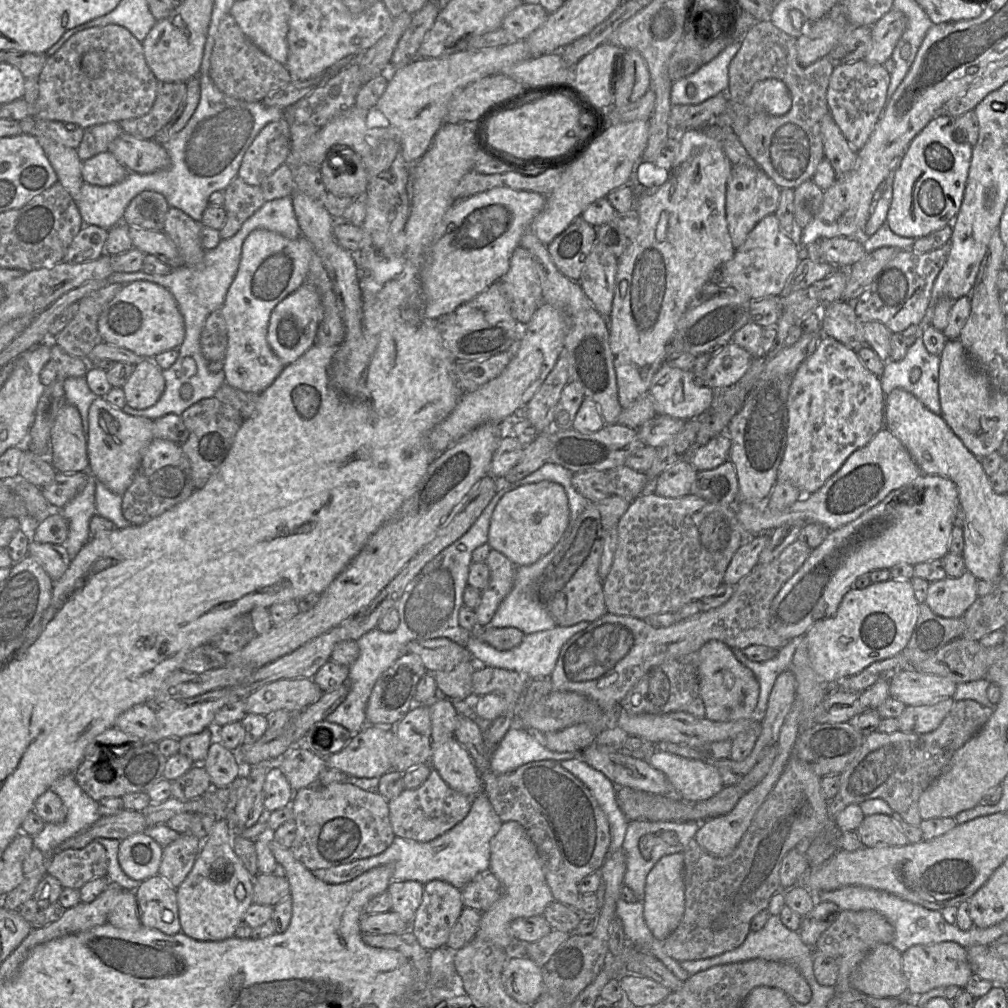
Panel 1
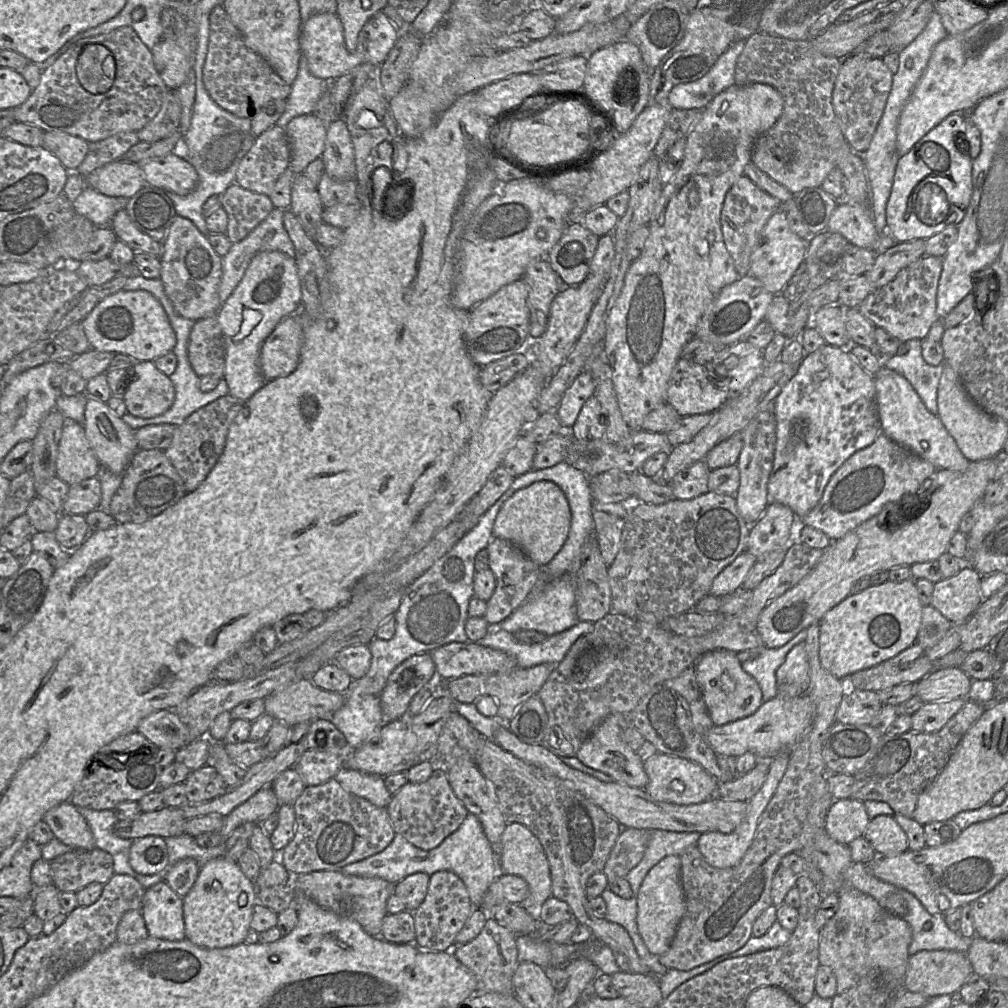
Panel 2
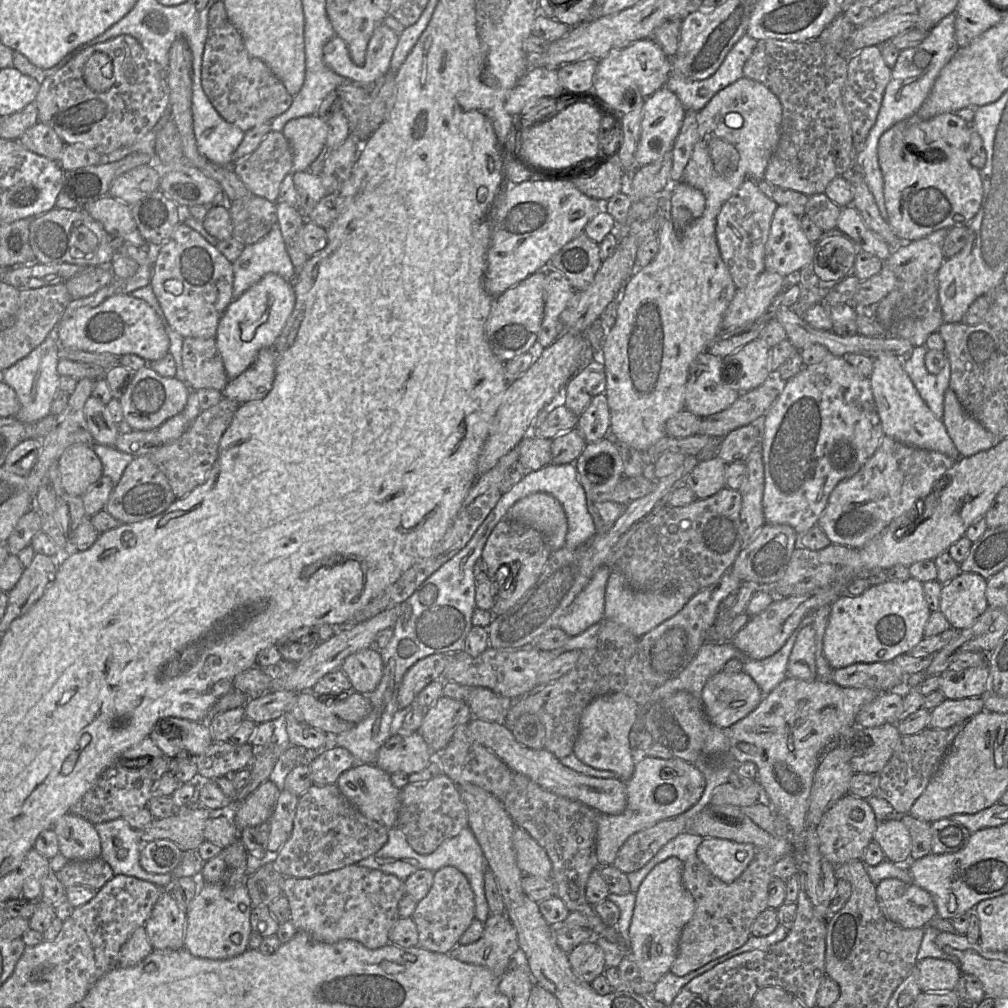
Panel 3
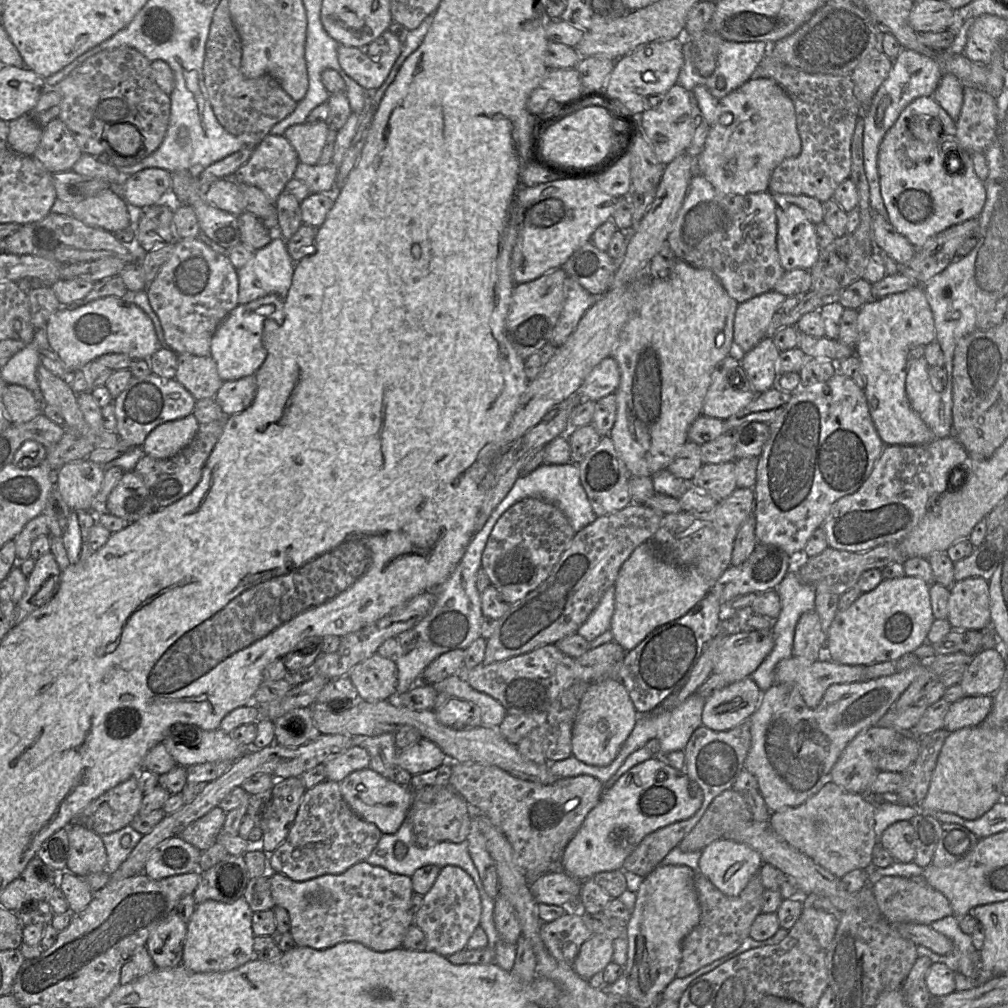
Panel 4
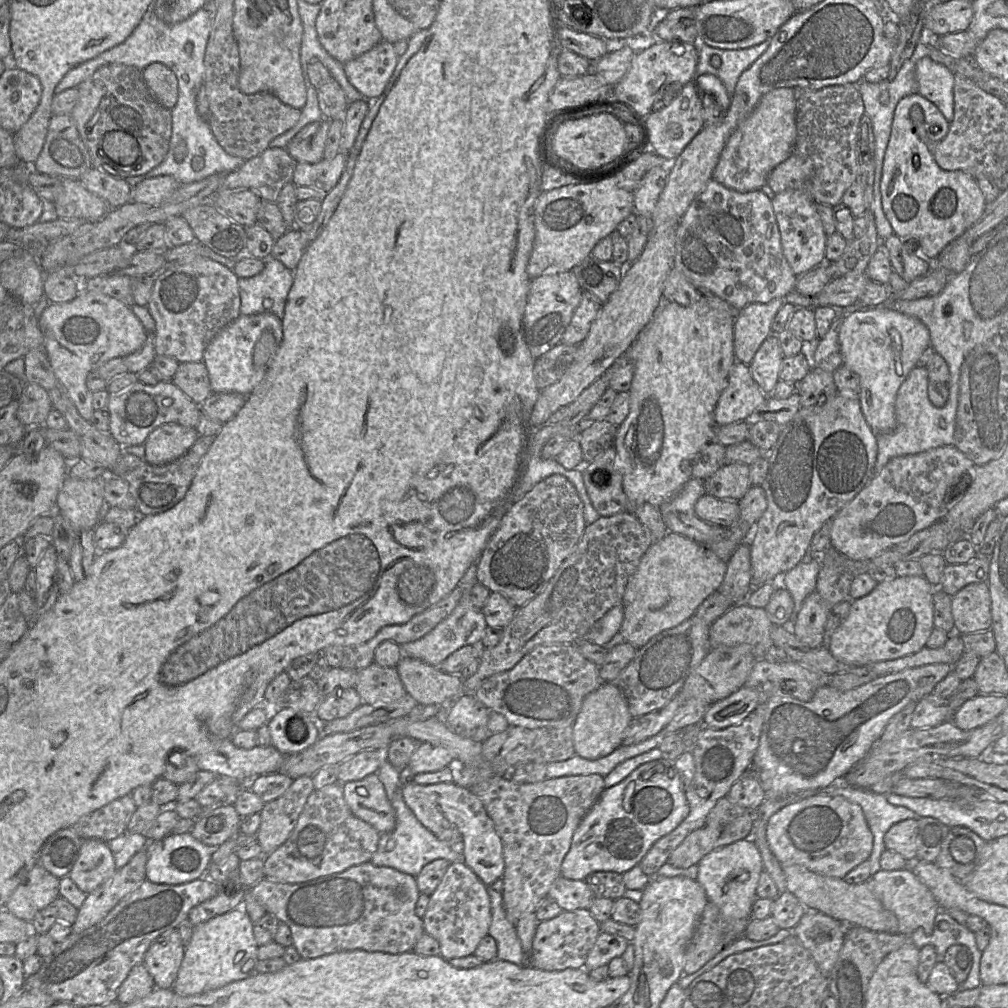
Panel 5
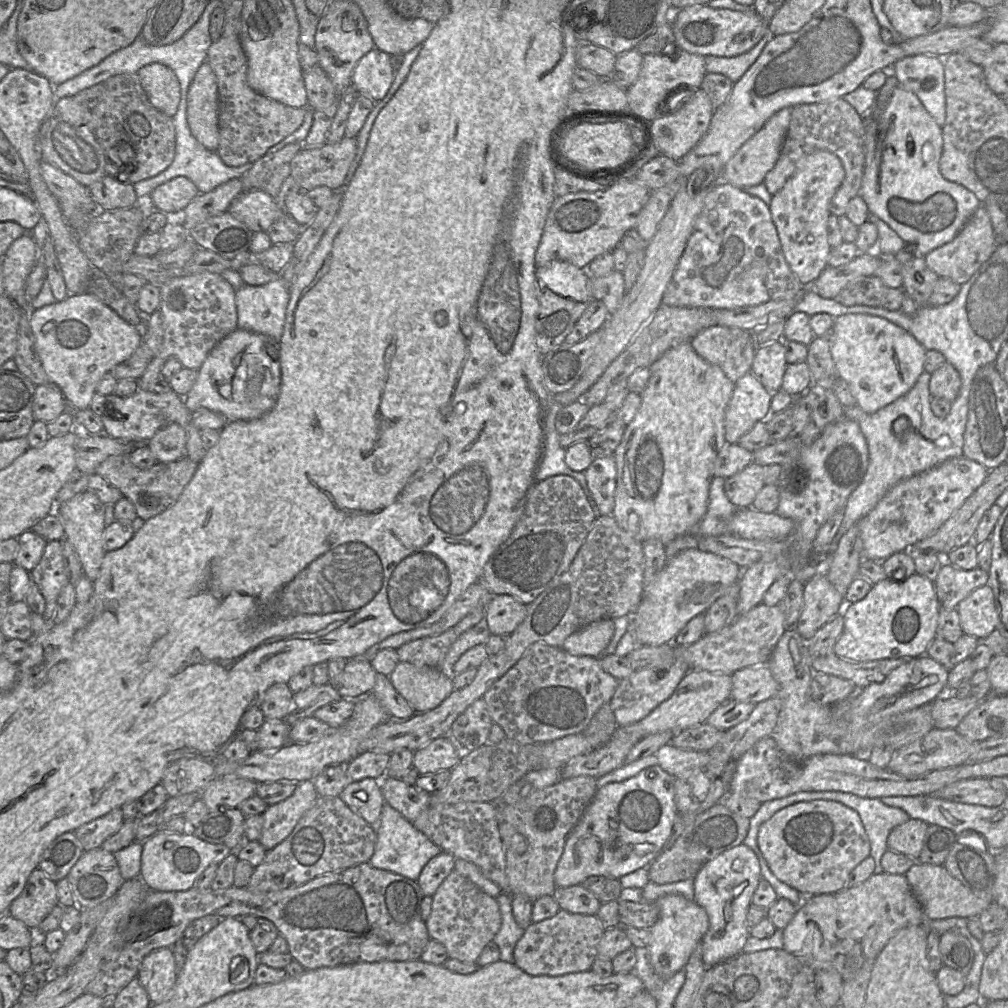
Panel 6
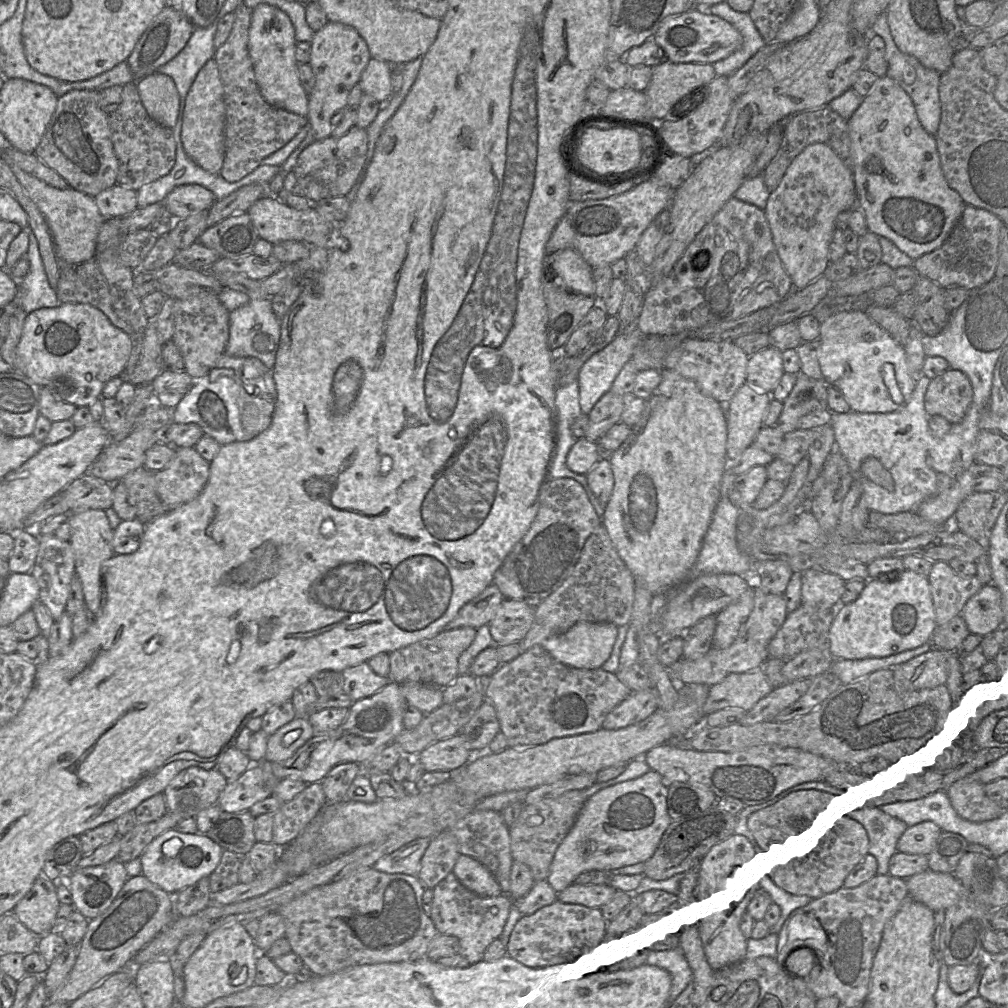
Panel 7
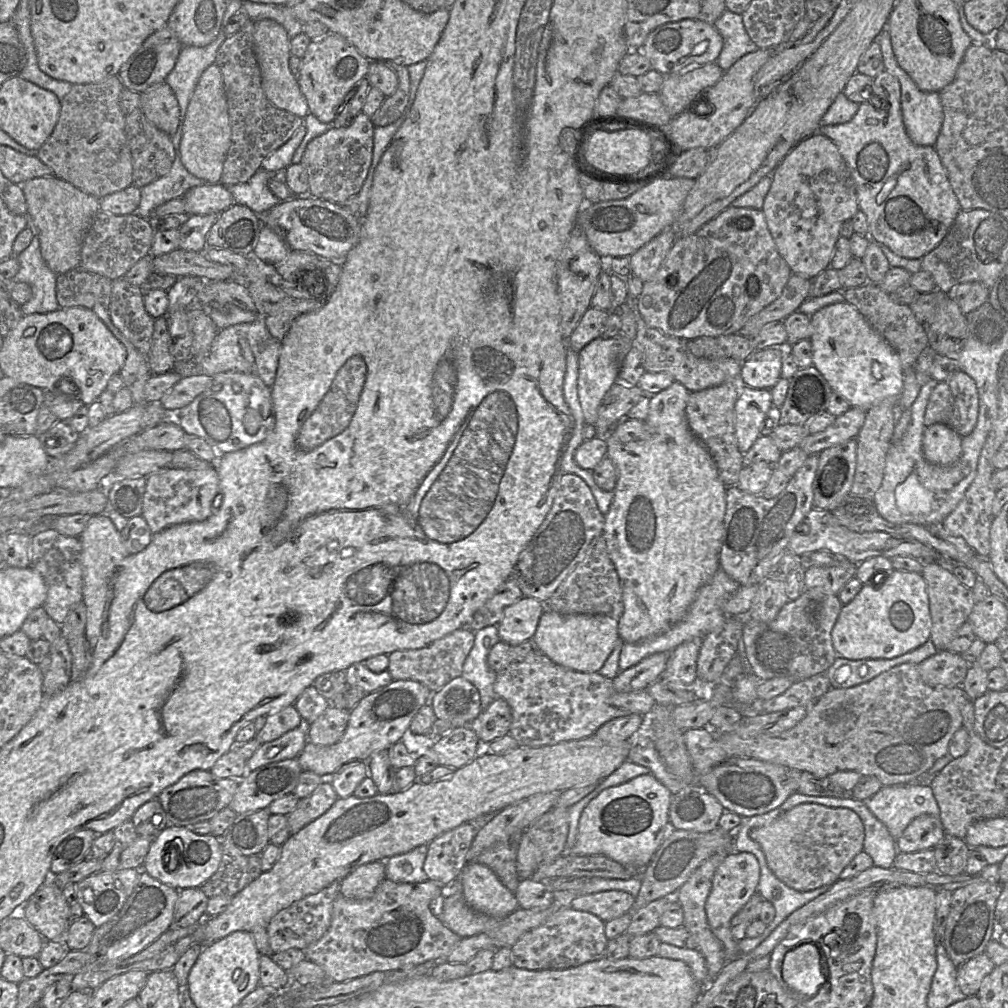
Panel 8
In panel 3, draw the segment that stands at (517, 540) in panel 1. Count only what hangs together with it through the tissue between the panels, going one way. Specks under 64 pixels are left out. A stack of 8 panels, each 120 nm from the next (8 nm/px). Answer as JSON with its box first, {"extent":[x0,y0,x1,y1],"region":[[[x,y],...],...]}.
{"extent":[506,492,567,552],"region":[[[537,492],[522,498],[509,509],[506,518],[541,532],[551,552],[565,546],[567,515],[562,504],[548,493]]]}

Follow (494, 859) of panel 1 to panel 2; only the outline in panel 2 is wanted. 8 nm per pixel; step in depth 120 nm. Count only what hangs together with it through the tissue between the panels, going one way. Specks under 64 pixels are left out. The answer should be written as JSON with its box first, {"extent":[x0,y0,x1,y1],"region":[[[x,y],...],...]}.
{"extent":[499,823,552,911],"region":[[[508,823],[501,837],[499,873],[522,877],[529,886],[529,895],[522,904],[530,911],[536,911],[550,896],[552,882],[548,859],[538,838],[524,825]]]}

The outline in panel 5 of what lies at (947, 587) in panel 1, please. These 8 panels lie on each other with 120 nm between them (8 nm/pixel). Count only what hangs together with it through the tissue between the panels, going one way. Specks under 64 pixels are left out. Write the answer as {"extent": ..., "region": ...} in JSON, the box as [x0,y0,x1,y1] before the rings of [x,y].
{"extent":[951,582,991,634],"region":[[[987,582],[970,583],[951,597],[953,633],[970,634],[991,629],[991,596]]]}

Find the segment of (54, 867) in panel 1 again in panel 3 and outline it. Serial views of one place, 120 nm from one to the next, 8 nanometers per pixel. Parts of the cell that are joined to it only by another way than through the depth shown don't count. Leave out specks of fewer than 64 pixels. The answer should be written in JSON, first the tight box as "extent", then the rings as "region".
{"extent":[56,857,115,890],"region":[[[102,857],[69,861],[56,873],[64,888],[84,886],[99,890],[115,874]]]}

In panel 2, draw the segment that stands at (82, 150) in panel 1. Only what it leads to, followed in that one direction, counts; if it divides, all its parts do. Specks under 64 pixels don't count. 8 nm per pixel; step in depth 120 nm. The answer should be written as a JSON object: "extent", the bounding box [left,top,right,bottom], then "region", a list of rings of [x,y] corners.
{"extent":[77,132,139,178],"region":[[[120,132],[97,142],[89,142],[87,155],[77,172],[86,178],[95,169],[122,159],[139,142],[136,132]]]}

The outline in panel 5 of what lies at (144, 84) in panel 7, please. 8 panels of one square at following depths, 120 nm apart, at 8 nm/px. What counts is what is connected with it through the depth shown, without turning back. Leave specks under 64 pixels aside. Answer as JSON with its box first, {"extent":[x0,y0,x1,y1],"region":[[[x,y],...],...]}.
{"extent":[142,62,179,109],"region":[[[160,62],[149,64],[142,70],[142,74],[155,99],[165,108],[173,109],[179,96],[176,74]]]}

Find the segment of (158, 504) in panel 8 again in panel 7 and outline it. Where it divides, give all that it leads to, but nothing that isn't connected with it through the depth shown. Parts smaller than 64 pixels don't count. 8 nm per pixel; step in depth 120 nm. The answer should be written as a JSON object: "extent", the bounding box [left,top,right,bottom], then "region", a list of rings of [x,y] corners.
{"extent":[155,447,210,511],"region":[[[195,447],[176,448],[170,463],[155,472],[156,490],[169,511],[195,499],[204,489],[209,474],[210,463]]]}

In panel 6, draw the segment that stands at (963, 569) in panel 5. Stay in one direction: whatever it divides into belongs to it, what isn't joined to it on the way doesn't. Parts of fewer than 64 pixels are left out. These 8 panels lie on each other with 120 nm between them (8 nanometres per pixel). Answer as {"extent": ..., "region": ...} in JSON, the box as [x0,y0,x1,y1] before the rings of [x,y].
{"extent":[934,561,989,609],"region":[[[944,561],[934,581],[940,607],[945,609],[956,609],[957,604],[965,599],[973,590],[987,585],[988,579],[989,572],[979,567],[971,570],[962,570]]]}

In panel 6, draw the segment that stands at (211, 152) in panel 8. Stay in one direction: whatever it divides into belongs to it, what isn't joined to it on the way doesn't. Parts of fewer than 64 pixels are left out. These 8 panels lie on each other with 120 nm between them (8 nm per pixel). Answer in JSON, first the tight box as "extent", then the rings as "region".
{"extent":[187,61,219,151],"region":[[[208,61],[198,69],[187,94],[187,123],[191,134],[210,151],[217,151],[219,144],[219,96],[216,75]]]}

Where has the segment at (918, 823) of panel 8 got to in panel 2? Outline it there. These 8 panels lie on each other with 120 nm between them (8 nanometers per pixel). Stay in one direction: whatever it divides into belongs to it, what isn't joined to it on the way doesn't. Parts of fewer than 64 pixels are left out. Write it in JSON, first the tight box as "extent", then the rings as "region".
{"extent":[863,815,908,857],"region":[[[878,815],[870,819],[863,837],[878,856],[891,857],[908,850],[907,835],[893,816]]]}

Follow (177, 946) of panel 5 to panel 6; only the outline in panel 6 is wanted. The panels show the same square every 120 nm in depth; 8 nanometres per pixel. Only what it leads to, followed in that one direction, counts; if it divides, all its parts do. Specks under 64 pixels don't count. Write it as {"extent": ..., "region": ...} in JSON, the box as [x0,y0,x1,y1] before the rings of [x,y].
{"extent":[137,947,177,1004],"region":[[[170,947],[149,953],[142,961],[137,974],[151,1004],[159,1004],[171,995],[177,977],[175,957]]]}

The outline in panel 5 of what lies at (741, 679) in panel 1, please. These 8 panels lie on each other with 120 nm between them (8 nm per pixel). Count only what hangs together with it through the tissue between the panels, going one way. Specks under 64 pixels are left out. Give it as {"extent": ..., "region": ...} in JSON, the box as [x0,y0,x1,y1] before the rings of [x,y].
{"extent":[701,685,763,729],"region":[[[743,685],[728,697],[711,704],[701,725],[711,729],[724,729],[740,723],[763,700],[755,689]]]}

